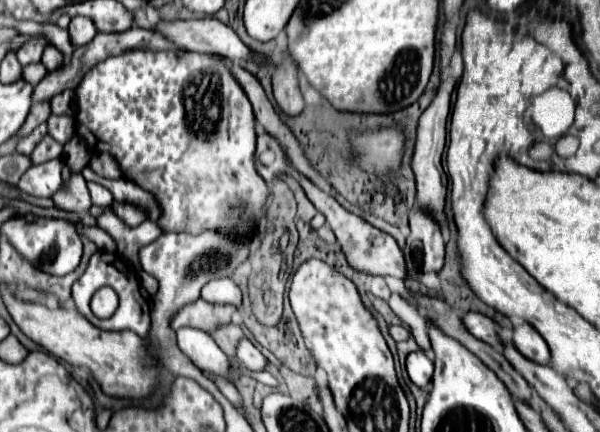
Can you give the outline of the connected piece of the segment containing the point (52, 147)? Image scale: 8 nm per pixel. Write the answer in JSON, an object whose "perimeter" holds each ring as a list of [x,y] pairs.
{"perimeter":[[[46,135],[30,155],[32,165],[40,165],[40,163],[46,163],[46,161],[58,159],[58,157],[62,157],[62,145],[56,143],[50,135]]]}

